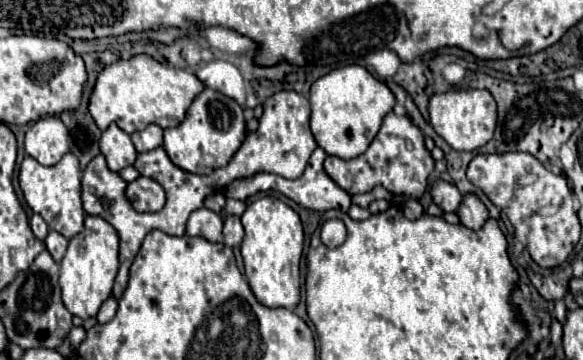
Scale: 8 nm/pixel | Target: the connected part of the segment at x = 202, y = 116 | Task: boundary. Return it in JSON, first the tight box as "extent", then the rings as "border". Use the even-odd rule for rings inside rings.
{"extent":[164,88,246,174],"border":[[[204,88],[190,104],[180,126],[164,130],[164,150],[182,170],[192,174],[212,174],[216,168],[222,168],[230,162],[232,154],[240,148],[244,138],[246,126],[240,104],[216,90]]]}

